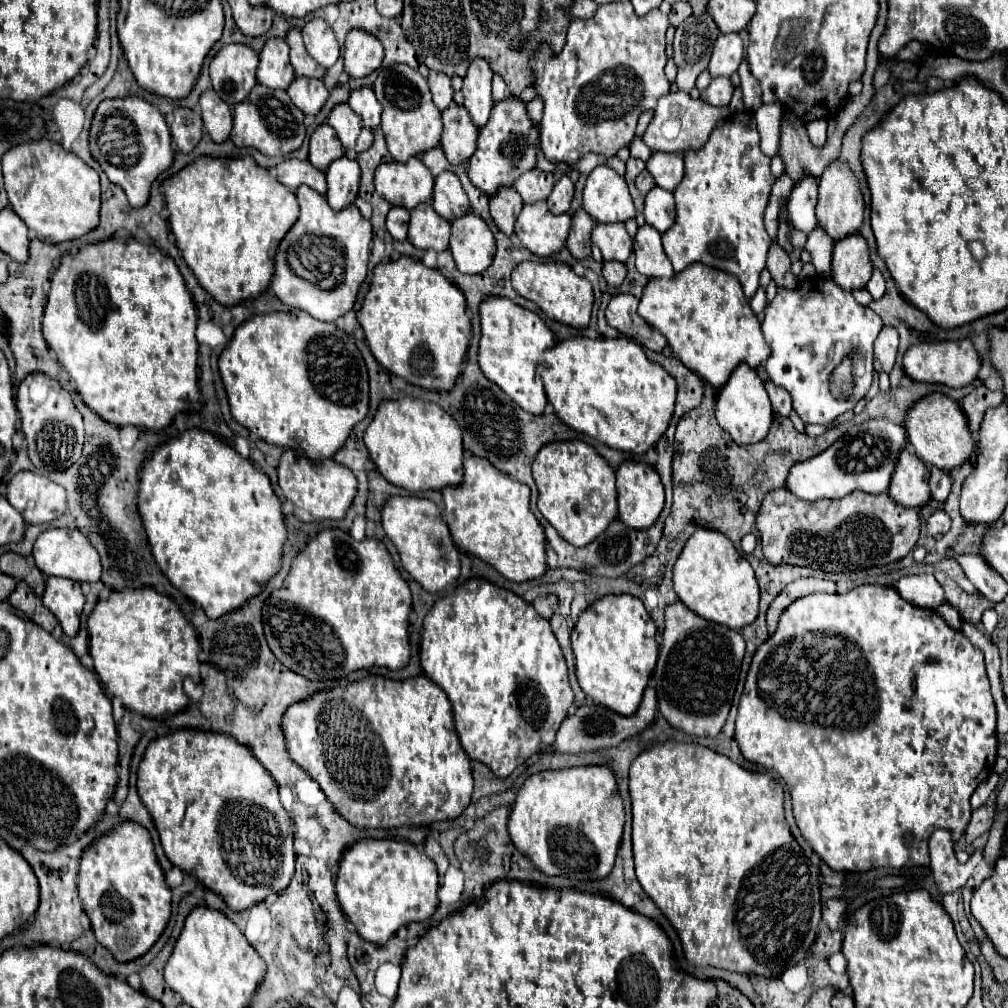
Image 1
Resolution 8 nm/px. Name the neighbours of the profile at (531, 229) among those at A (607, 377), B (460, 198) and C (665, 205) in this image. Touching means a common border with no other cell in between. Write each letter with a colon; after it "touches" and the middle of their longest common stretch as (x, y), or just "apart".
A: apart
B: apart
C: apart

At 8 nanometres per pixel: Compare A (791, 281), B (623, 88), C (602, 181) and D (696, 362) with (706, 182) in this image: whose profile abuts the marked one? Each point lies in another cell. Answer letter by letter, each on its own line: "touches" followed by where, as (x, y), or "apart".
A: touches (767, 254)
B: apart
C: apart
D: touches (719, 270)

